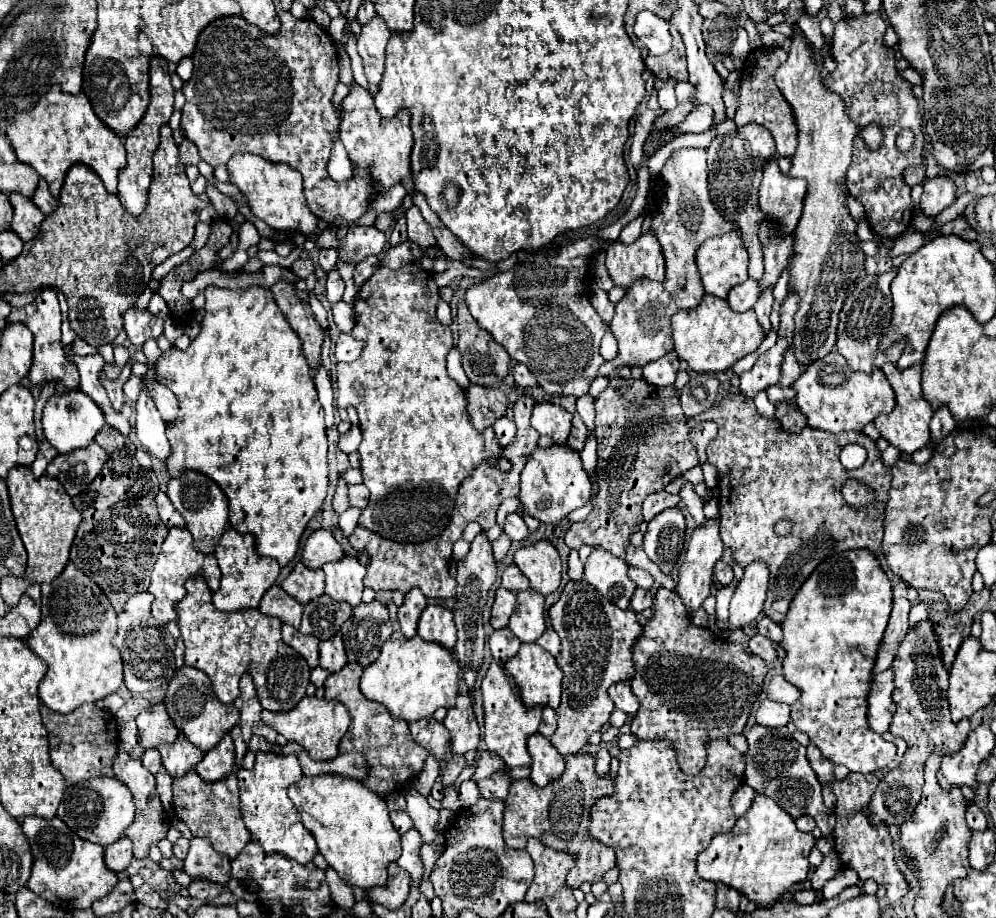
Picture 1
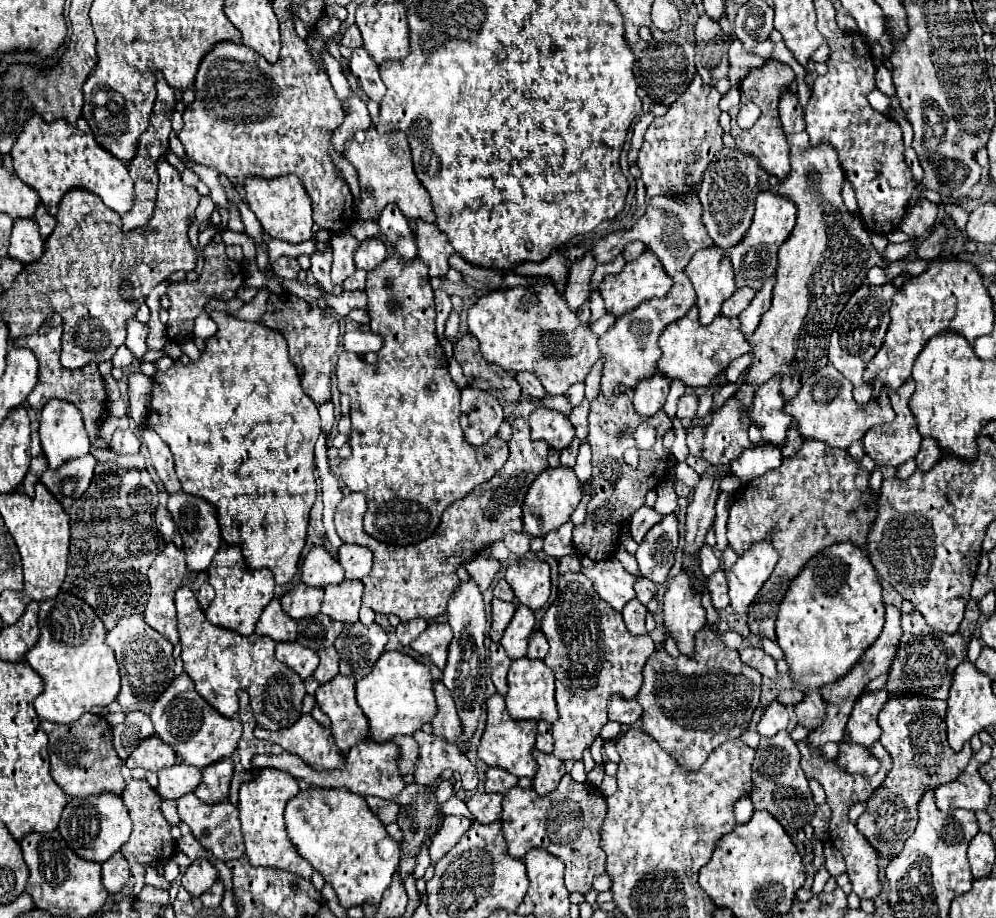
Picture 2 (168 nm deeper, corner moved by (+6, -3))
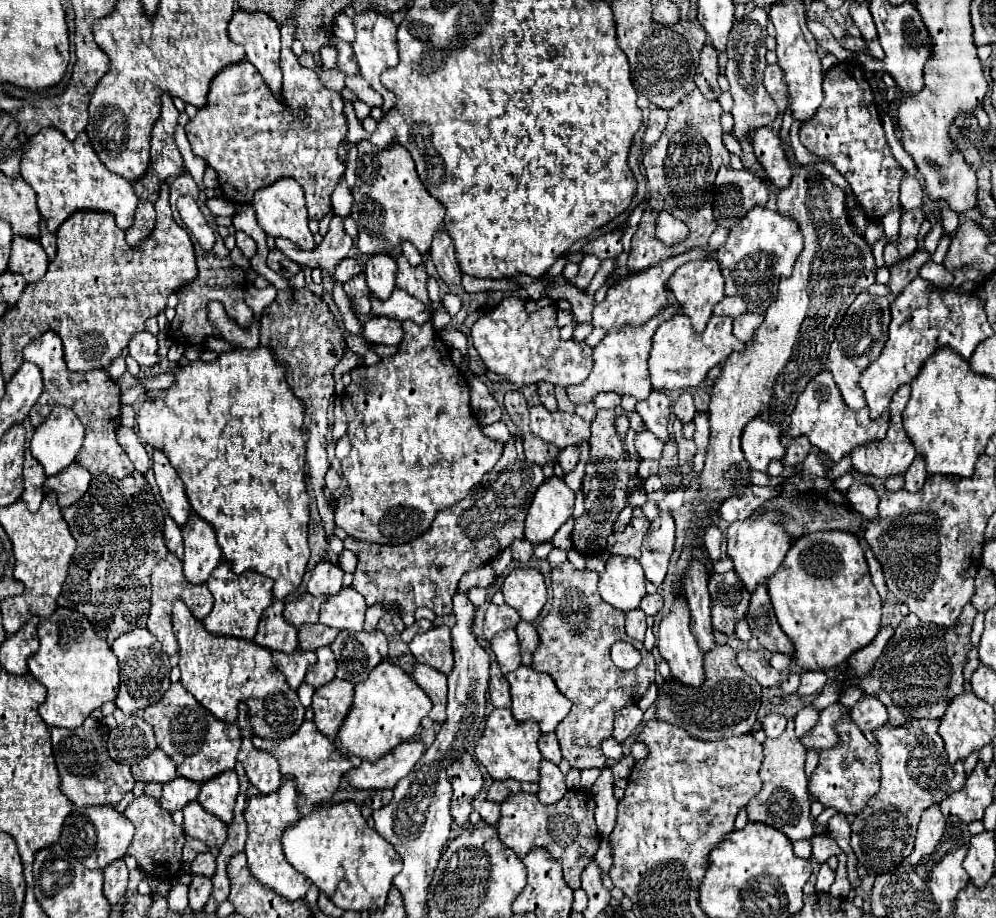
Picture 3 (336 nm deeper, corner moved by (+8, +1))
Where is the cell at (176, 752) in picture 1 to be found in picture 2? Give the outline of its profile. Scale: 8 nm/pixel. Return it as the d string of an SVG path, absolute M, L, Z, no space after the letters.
M175 763L169 769L163 769L159 773L159 787L157 793L161 799L179 799L181 795L187 795L197 789L197 783L201 783L201 771L195 767L189 767L185 763Z

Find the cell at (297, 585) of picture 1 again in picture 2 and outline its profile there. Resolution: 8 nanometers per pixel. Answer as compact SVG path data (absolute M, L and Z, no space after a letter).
M299 583L293 591L283 595L281 605L291 619L303 619L319 613L321 599L323 599L323 589Z

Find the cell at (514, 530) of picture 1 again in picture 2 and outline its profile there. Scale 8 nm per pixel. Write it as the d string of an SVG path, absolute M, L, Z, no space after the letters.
M525 531L505 535L505 547L507 547L515 557L525 557L525 553L529 553L529 541L531 541L531 535L527 535Z

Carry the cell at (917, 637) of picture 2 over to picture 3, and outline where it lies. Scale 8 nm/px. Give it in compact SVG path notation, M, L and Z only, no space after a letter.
M969 603L963 607L959 623L943 633L935 633L933 625L923 623L915 613L903 617L895 635L889 639L887 649L873 665L873 671L861 679L851 679L853 685L859 685L865 693L875 695L889 711L891 725L903 725L907 719L939 719L947 703L959 693L963 693L963 667L967 663L967 653L971 645L971 627L977 609Z

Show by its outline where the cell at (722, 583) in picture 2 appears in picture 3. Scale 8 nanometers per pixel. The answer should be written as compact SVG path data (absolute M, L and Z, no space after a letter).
M733 571L709 577L711 593L711 619L713 627L725 635L733 635L735 625L745 617L751 595L743 591Z

